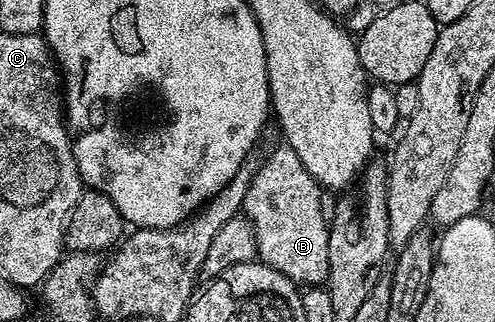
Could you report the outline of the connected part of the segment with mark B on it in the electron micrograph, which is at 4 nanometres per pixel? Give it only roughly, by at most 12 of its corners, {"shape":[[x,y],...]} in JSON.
{"shape":[[280,144],[242,211],[259,261],[305,287],[328,281],[320,183]]}

